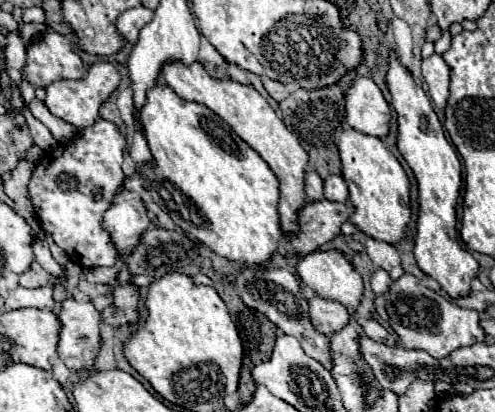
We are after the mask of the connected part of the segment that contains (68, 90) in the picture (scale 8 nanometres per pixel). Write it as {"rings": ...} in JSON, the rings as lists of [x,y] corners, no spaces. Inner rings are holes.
{"rings":[[[103,61],[103,63],[95,63],[89,67],[89,73],[85,79],[79,79],[79,81],[55,81],[47,87],[47,99],[45,99],[45,105],[49,107],[49,111],[69,123],[73,123],[75,127],[79,129],[85,129],[85,127],[91,127],[101,115],[99,115],[99,109],[101,105],[111,97],[111,93],[117,89],[121,77],[119,77],[119,71]]]}

